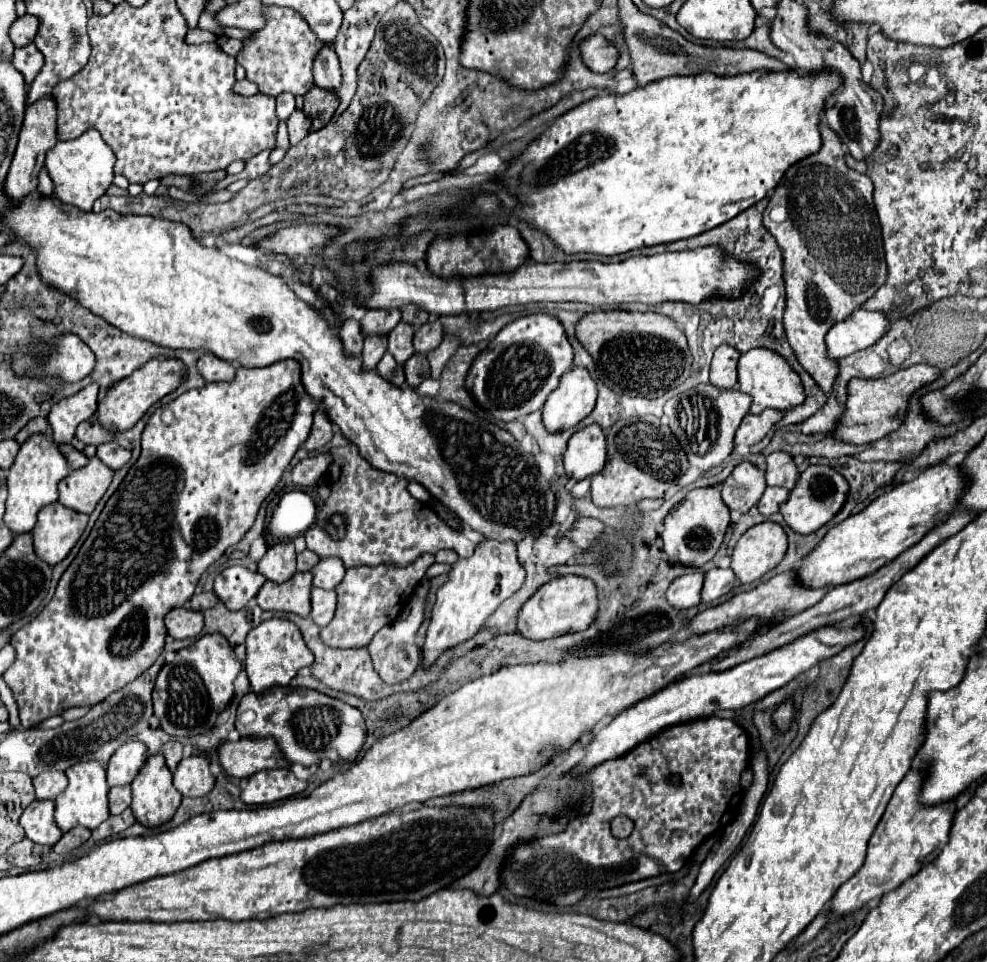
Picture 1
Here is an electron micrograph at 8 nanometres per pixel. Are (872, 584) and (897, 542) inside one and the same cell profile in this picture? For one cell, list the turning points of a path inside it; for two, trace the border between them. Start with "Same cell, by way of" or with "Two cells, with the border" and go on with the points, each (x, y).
Two cells, with the border (853, 581), (867, 575), (872, 575), (872, 572), (878, 571), (881, 567), (892, 563), (895, 559), (899, 558), (901, 553), (908, 551), (917, 543)

